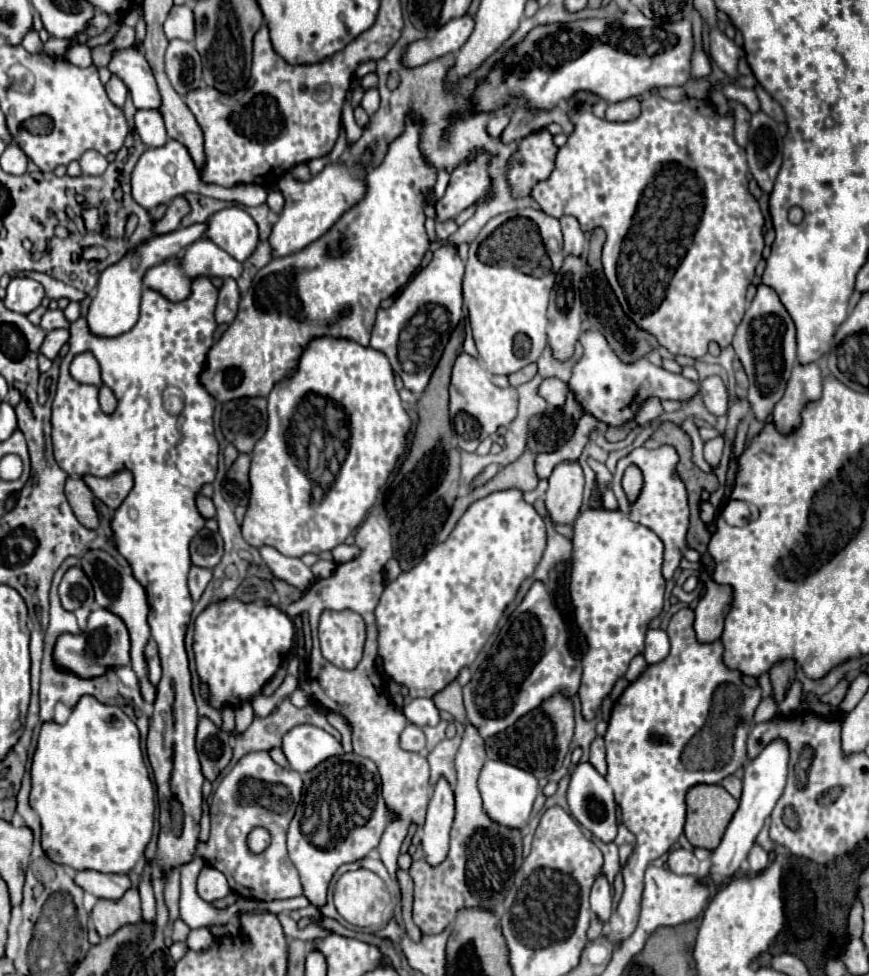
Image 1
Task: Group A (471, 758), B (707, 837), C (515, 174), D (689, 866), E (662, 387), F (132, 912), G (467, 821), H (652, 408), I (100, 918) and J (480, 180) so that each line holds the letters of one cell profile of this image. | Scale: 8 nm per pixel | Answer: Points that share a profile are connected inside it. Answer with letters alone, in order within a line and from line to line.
A G
B
C
D
E
F I
H
J

